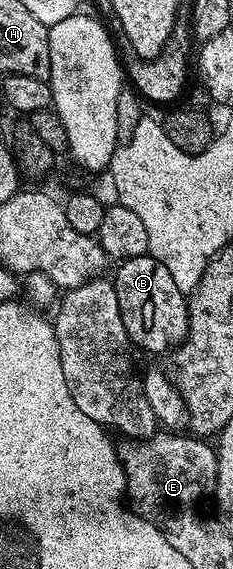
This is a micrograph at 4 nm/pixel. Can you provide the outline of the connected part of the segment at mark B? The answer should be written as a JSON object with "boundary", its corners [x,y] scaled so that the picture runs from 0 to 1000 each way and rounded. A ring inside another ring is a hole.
{"boundary":[[[648,446],[524,457],[485,482],[502,536],[519,543],[519,564],[545,580],[545,594],[584,612],[682,624],[730,619],[781,603],[803,589],[803,527],[730,483]]]}

